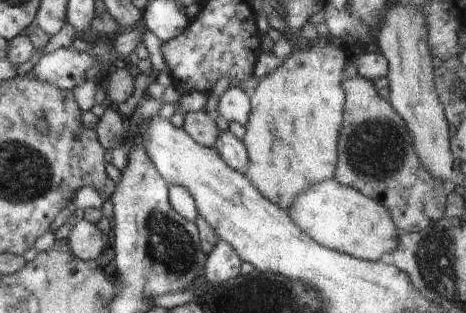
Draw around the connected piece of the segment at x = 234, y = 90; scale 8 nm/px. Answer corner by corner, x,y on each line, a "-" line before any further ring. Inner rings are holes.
239,86
229,87
218,100
218,114
227,122
246,126
251,112
251,98

